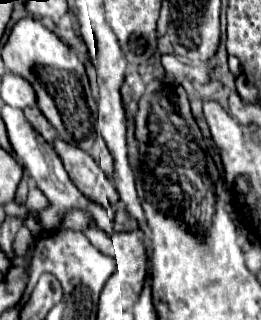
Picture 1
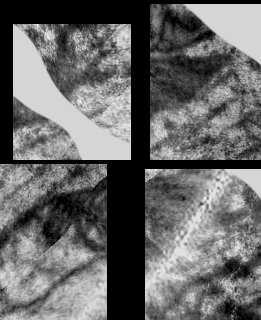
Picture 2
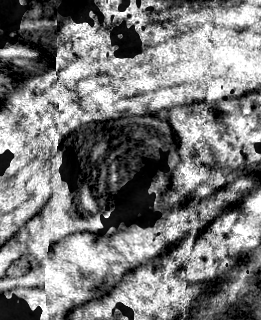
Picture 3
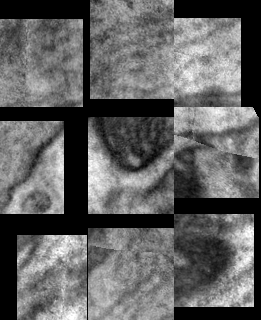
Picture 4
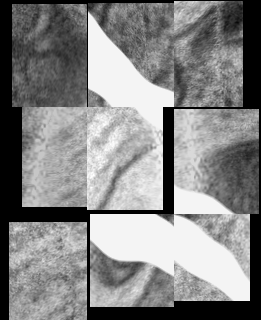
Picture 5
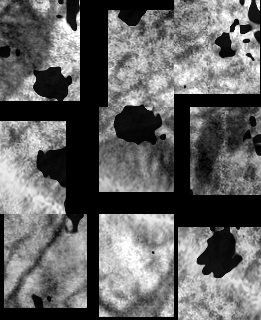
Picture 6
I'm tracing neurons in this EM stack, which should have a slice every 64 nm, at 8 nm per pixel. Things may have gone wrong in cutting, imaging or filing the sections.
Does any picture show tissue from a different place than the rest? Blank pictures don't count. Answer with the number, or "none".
1

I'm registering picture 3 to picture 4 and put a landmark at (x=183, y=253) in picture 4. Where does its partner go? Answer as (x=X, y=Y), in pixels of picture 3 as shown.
(x=34, y=46)

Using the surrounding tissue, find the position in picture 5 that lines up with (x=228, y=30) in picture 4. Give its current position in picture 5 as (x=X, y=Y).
(x=24, y=315)

